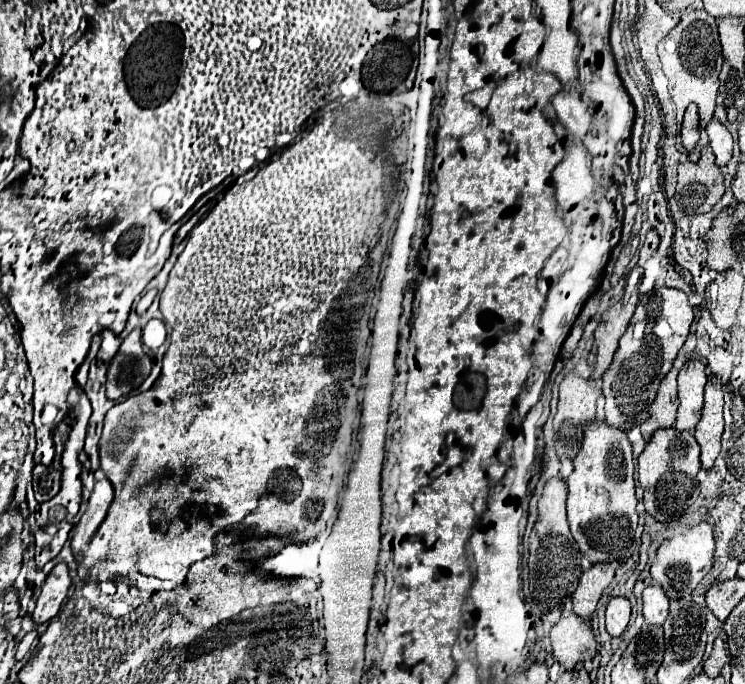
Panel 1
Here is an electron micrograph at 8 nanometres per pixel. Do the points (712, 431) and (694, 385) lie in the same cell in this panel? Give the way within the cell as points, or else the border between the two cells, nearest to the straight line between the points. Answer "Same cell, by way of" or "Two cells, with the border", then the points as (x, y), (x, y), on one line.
Two cells, with the border (693, 433), (702, 417), (704, 390), (709, 372)

